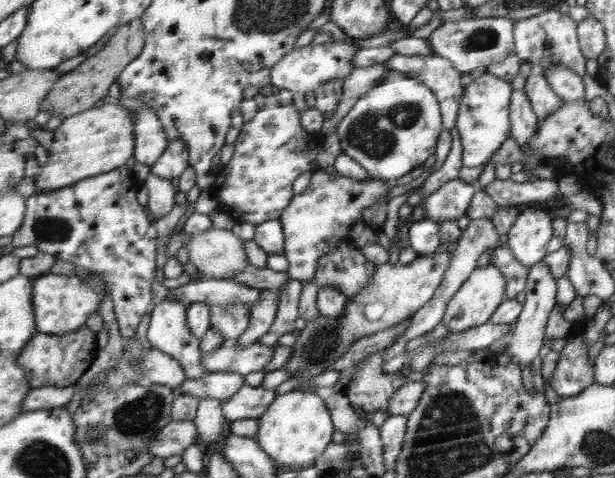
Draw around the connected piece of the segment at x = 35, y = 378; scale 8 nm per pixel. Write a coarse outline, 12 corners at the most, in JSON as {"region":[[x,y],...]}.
{"region":[[36,332],[18,354],[30,386],[66,387],[96,359],[96,333]]}

